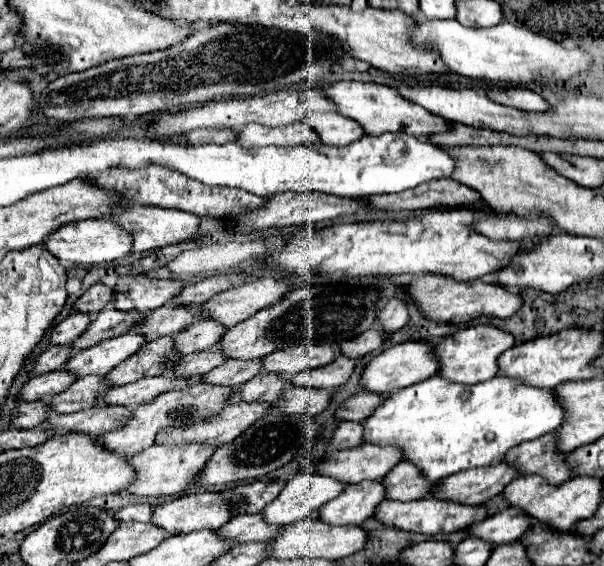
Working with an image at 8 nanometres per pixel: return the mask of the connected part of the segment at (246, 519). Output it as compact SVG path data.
M243 514L243 516L229 520L229 524L225 524L225 528L217 530L217 534L223 540L233 540L235 544L245 544L245 542L263 542L263 540L267 542L271 536L277 536L277 530L281 530L281 526L265 524L261 514Z

